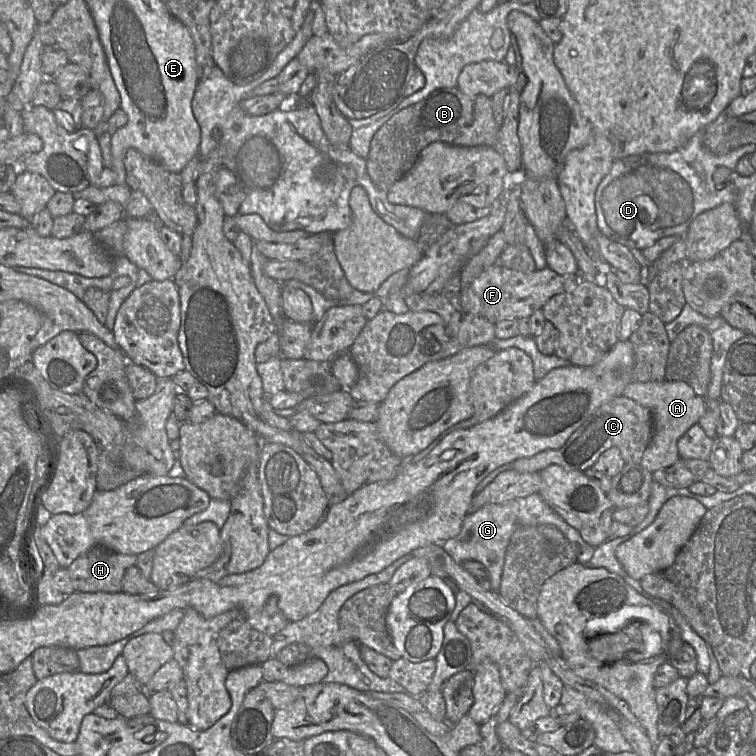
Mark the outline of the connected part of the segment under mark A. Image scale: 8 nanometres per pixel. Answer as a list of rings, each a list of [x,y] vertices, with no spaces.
[[[665,379],[662,381],[632,382],[625,387],[622,396],[646,407],[653,418],[653,435],[642,455],[640,464],[651,473],[673,465],[680,458],[677,442],[702,417],[706,398],[697,395],[684,382]]]

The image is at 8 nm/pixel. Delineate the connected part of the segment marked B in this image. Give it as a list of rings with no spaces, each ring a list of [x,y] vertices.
[[[457,87],[435,89],[422,100],[392,115],[375,132],[366,157],[367,173],[373,184],[387,193],[411,169],[421,150],[430,143],[493,147],[499,128],[493,116],[490,97],[468,95]]]

